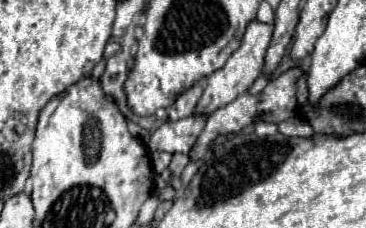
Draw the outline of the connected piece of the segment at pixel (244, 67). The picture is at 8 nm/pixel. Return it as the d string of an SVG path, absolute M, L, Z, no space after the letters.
M252 20L248 26L246 26L246 32L244 32L244 38L242 38L242 44L236 52L232 52L232 56L228 58L228 62L212 72L208 78L206 78L206 84L204 84L204 94L196 106L194 112L202 110L204 114L210 114L214 110L218 110L218 106L226 106L230 104L238 94L246 92L254 80L262 74L264 70L264 58L266 58L266 52L270 48L270 42L272 42L272 32L274 32L274 24L264 24L264 22L258 22L258 20Z

